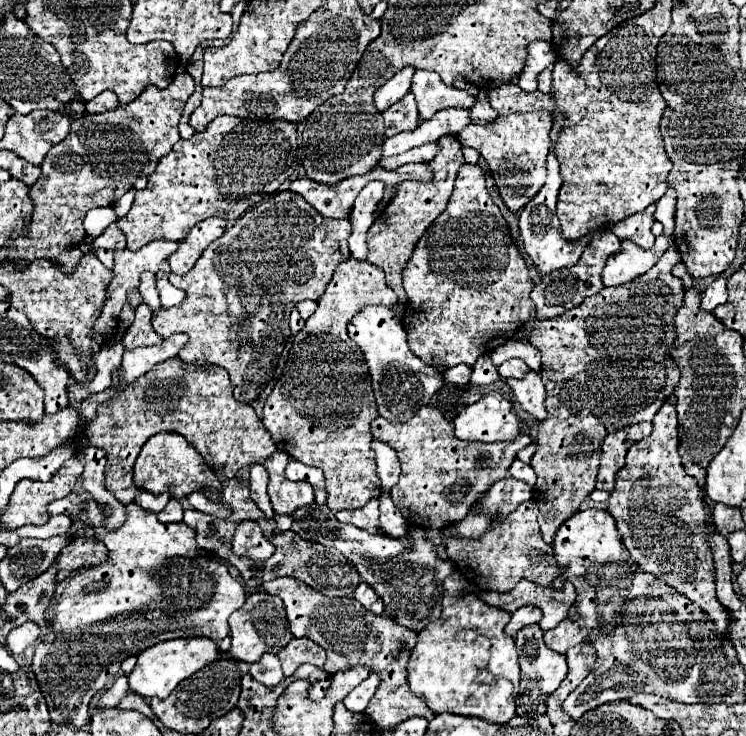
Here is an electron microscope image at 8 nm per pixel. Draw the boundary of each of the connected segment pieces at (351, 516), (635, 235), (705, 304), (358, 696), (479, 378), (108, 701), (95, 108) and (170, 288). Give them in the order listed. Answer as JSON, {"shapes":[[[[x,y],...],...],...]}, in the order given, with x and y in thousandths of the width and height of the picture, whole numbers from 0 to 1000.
{"shapes":[[[[496,678],[483,692],[453,694],[450,705],[458,711],[472,711],[493,724],[509,724],[509,719],[507,719],[507,678]]],[[[879,276],[853,292],[845,292],[842,298],[834,298],[831,303],[823,303],[815,314],[820,314],[831,327],[847,327],[861,338],[871,338],[877,333],[877,319],[871,314],[877,303],[877,279]]],[[[960,376],[944,395],[941,401],[941,420],[946,423],[957,423],[962,414],[973,412],[973,376]]],[[[497,914],[475,939],[469,939],[469,942],[461,947],[464,963],[488,969],[488,963],[491,963],[496,947],[499,947],[499,942],[504,940],[504,933],[507,933],[507,917]]],[[[646,482],[635,496],[630,520],[635,520],[635,523],[657,523],[657,520],[665,520],[668,515],[670,515],[670,510],[665,504],[665,496],[654,488],[654,482]]],[[[161,917],[161,920],[155,920],[155,925],[153,925],[153,931],[134,947],[134,952],[131,952],[131,958],[158,958],[161,955],[161,950],[166,947],[172,942],[172,917]]],[[[137,124],[123,137],[115,140],[118,154],[139,154],[139,151],[147,151],[155,145],[158,145],[158,135],[155,135],[155,129],[150,129],[150,124]]],[[[220,371],[212,374],[212,398],[214,398],[217,417],[223,417],[223,420],[225,417],[236,417],[236,414],[241,414],[249,406],[247,395],[241,395],[239,390],[233,390]]]]}

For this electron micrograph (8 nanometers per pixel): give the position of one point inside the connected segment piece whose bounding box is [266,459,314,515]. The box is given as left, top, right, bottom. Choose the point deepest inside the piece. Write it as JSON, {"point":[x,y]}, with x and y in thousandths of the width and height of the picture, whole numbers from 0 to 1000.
{"point":[383,674]}

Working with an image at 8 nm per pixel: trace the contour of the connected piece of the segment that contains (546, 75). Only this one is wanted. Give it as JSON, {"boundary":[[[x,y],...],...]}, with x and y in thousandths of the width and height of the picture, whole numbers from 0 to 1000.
{"boundary":[[[737,86],[737,88],[721,102],[721,121],[729,124],[729,126],[737,126],[737,129],[740,129],[740,94],[743,94],[743,86]]]}

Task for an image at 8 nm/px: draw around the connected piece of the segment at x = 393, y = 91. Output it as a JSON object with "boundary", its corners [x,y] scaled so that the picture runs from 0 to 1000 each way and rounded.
{"boundary":[[[542,91],[542,94],[534,96],[515,118],[509,118],[509,121],[501,126],[501,143],[504,143],[504,148],[507,148],[509,154],[517,151],[517,145],[528,143],[534,135],[539,135],[539,132],[550,124],[552,102],[555,102],[555,91]]]}

